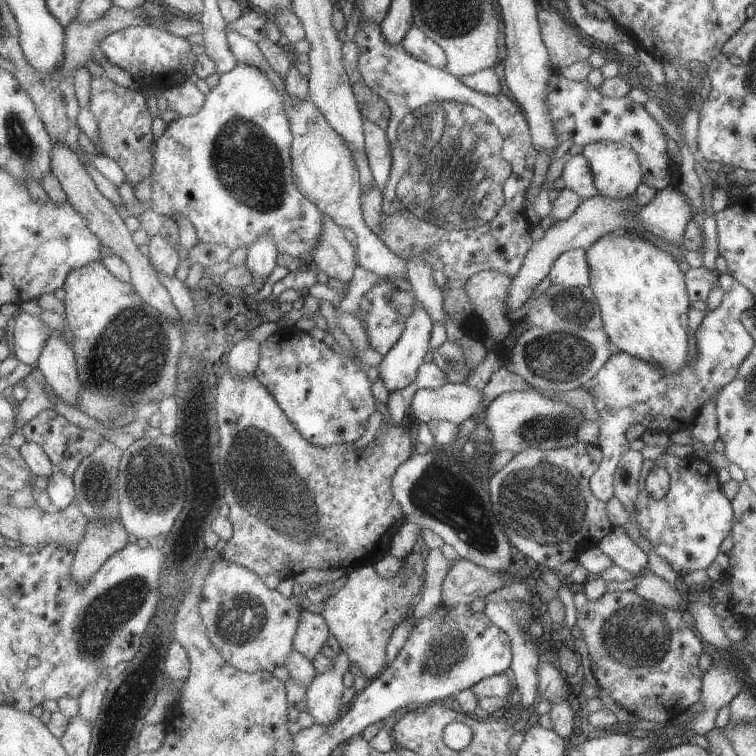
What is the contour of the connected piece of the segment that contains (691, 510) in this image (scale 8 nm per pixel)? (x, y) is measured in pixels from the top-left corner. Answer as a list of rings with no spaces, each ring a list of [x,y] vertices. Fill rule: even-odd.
[[[664,453],[651,462],[643,459],[634,510],[634,520],[639,533],[649,542],[652,550],[671,566],[677,576],[694,570],[706,570],[719,553],[722,540],[732,528],[730,501],[722,492],[715,469],[693,453],[684,458]],[[651,466],[663,467],[669,475],[669,490],[660,500],[652,500],[644,490],[644,479]]]

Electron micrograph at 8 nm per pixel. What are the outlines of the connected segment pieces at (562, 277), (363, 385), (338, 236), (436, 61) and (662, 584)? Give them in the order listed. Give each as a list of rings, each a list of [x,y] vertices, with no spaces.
[[[572,249],[556,257],[548,277],[553,285],[587,287],[590,281],[584,250]]]
[[[295,327],[278,329],[262,342],[256,378],[275,396],[281,409],[302,436],[313,445],[352,444],[367,432],[367,424],[377,412],[373,382],[358,358],[331,350],[325,342]]]
[[[327,216],[320,246],[315,250],[313,259],[318,269],[330,278],[340,281],[347,288],[355,280],[358,271],[358,248],[343,234],[343,228]]]
[[[415,26],[404,35],[403,49],[414,58],[424,61],[431,67],[444,69],[446,56],[431,40],[428,40]]]
[[[648,568],[645,569],[647,574],[642,576],[637,574],[637,576],[634,576],[637,585],[633,588],[633,591],[640,598],[662,608],[678,609],[679,611],[685,610],[681,607],[681,596],[679,596],[675,586],[668,584],[663,578],[652,574]]]

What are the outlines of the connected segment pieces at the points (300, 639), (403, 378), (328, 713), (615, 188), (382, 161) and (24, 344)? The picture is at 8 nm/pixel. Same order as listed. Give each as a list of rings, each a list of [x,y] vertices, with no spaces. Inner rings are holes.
[[[303,610],[295,636],[295,649],[309,660],[315,661],[331,635],[327,619],[321,613],[313,614],[309,610]]]
[[[415,298],[412,311],[405,317],[401,339],[377,366],[389,393],[399,391],[415,381],[417,368],[429,350],[432,323],[422,304]]]
[[[341,651],[334,660],[334,668],[314,679],[308,688],[308,713],[315,719],[314,723],[322,726],[336,724],[341,719],[345,706],[343,676],[351,668],[350,657]]]
[[[595,142],[578,152],[587,160],[598,195],[609,199],[623,199],[634,194],[642,175],[638,157],[627,146],[622,143]]]
[[[365,119],[364,132],[366,135],[366,152],[376,181],[376,186],[386,192],[391,164],[393,164],[393,151],[390,141],[387,140],[385,130]]]
[[[25,311],[16,316],[14,354],[21,363],[37,367],[52,329],[40,318]]]

